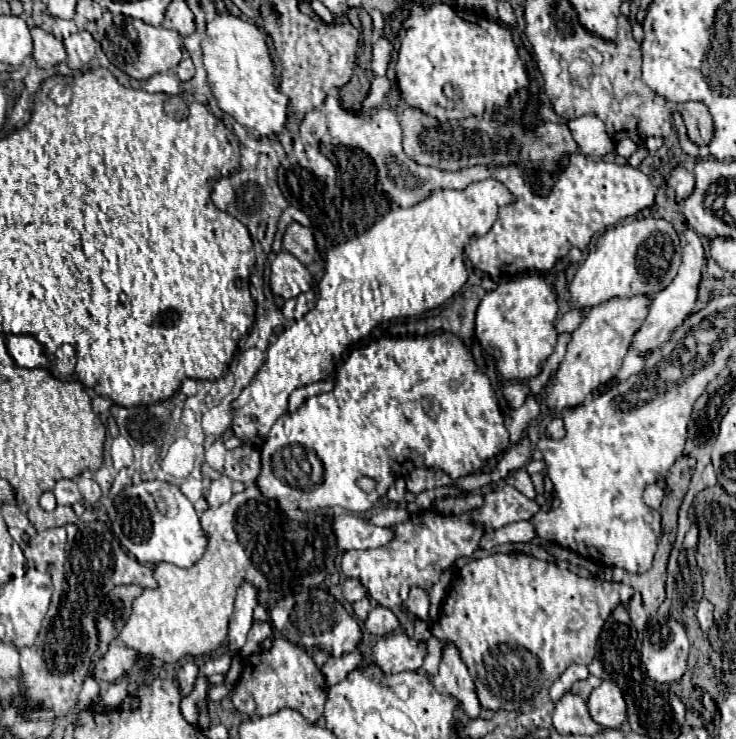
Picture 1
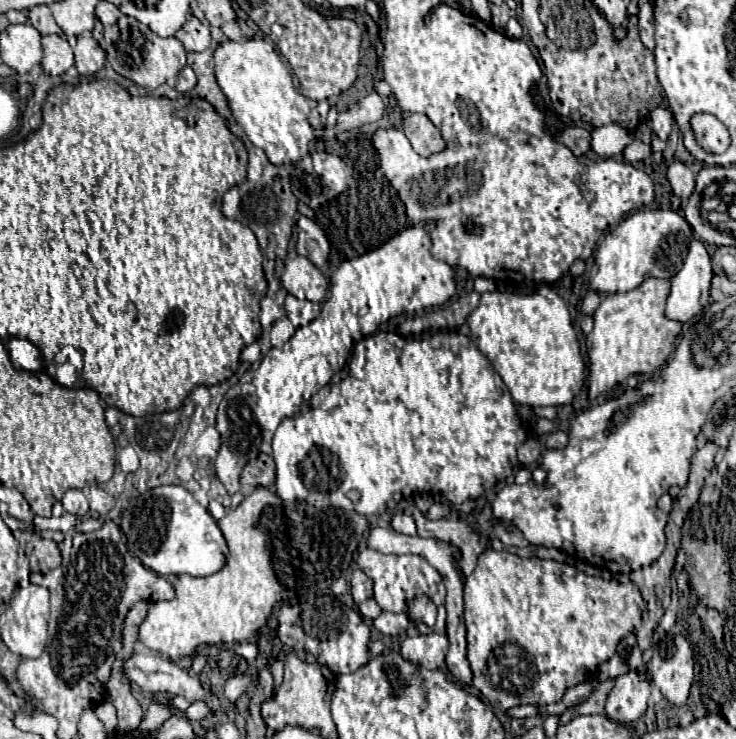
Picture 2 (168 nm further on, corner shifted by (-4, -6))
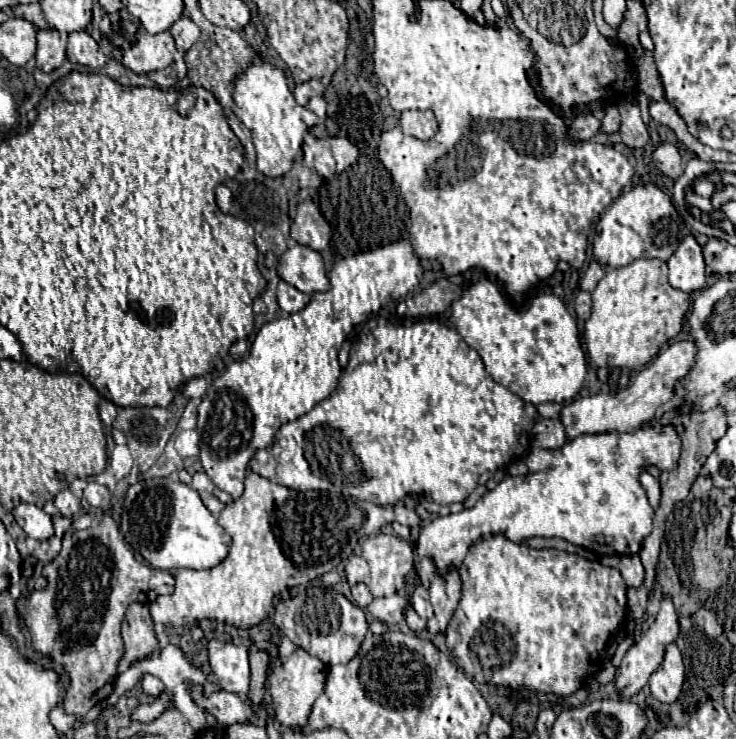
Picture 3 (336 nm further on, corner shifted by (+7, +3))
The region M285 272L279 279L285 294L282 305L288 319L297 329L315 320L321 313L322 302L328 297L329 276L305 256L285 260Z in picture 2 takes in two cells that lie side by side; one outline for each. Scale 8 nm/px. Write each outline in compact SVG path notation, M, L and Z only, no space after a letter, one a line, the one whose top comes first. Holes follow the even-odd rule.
M298 255L285 260L285 272L279 279L285 293L292 294L299 300L322 303L328 297L329 276L323 276L325 270L317 268L305 256Z
M285 293L282 301L283 308L288 319L297 329L304 327L309 322L315 320L321 313L322 304L319 302L310 302L309 300L299 300L292 294Z

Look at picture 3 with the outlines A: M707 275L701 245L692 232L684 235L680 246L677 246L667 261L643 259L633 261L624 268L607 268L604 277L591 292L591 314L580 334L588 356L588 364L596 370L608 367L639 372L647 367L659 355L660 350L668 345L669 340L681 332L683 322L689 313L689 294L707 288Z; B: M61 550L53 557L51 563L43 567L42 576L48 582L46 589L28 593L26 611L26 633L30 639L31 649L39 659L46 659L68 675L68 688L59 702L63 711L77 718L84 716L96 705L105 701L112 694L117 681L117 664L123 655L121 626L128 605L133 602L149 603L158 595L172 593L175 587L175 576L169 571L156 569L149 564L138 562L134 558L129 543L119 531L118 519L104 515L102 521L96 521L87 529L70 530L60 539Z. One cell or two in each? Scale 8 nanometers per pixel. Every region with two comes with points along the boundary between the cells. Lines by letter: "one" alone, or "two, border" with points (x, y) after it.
A: two, border (667, 261), (667, 282), (672, 287), (688, 294)
B: one

